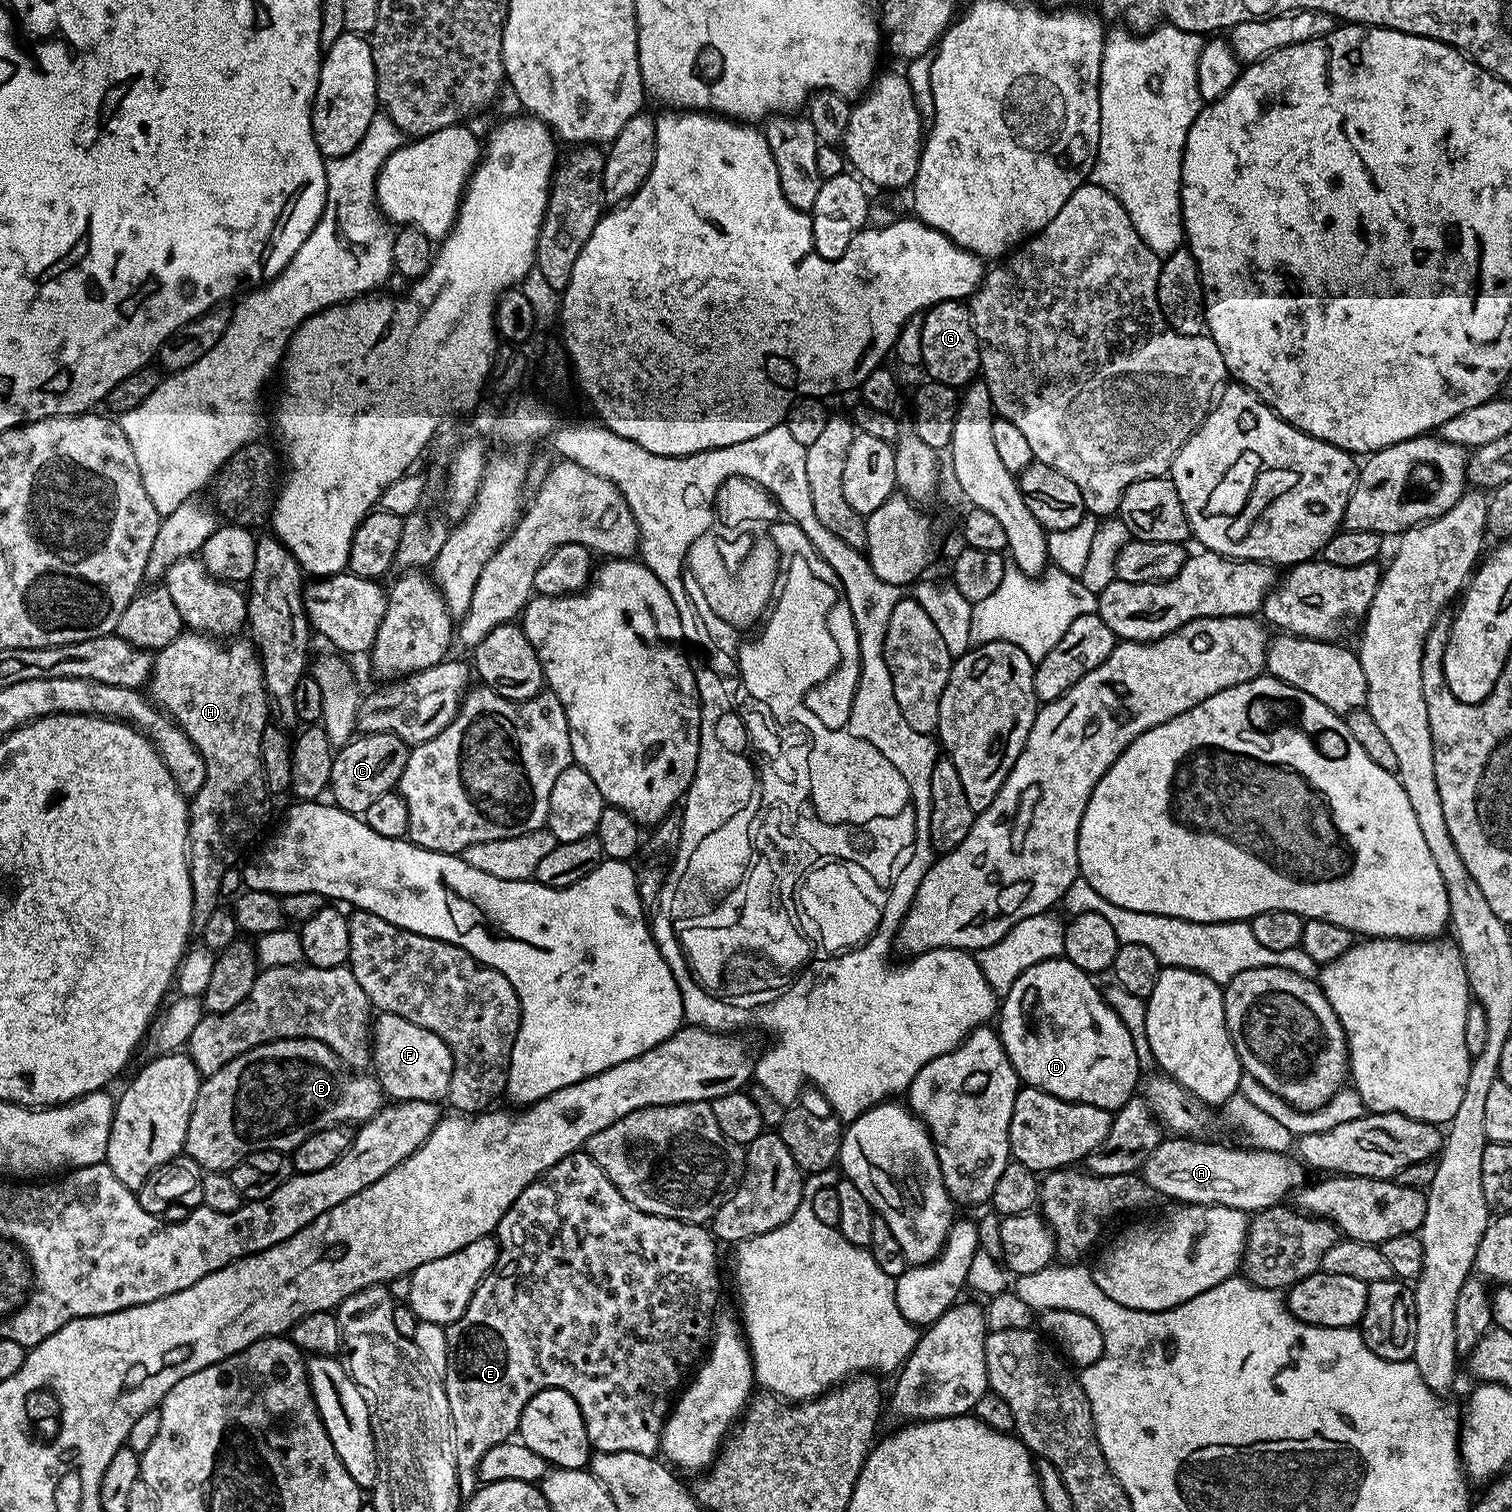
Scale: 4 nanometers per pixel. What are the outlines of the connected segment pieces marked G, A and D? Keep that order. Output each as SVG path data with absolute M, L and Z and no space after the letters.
M947 300L927 309L922 317L920 364L928 371L927 379L957 390L973 383L980 372L980 343L974 330L971 307L962 300Z
M1164 1138L1160 1145L1146 1158L1142 1178L1155 1193L1169 1196L1172 1202L1181 1204L1221 1204L1237 1208L1249 1214L1264 1208L1275 1208L1284 1195L1295 1193L1305 1183L1306 1169L1299 1159L1283 1152L1227 1148L1224 1144L1207 1144L1204 1138Z
M1067 958L1043 960L1030 966L1030 970L1023 972L1018 982L1014 982L1014 986L1003 993L998 1008L998 1031L1014 1070L1027 1087L1115 1113L1131 1096L1137 1095L1142 1080L1140 1056L1136 1053L1136 1040L1131 1030L1104 1001L1103 994L1096 989L1092 980L1095 979L1089 973L1074 966L1074 962Z

